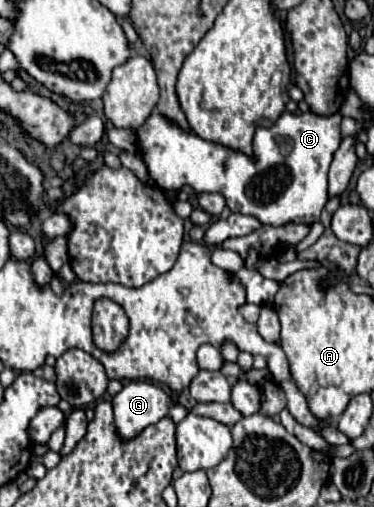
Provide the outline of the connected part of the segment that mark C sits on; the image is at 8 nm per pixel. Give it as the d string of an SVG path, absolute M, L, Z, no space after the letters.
M153 112L143 122L143 126L139 126L137 138L139 138L141 158L149 170L149 176L167 192L177 194L183 186L191 186L197 192L221 192L231 212L255 216L263 224L283 226L289 222L313 224L319 220L319 214L329 198L327 170L341 142L339 126L341 126L341 114L317 116L315 112L305 112L297 116L293 112L283 112L273 126L257 128L253 138L253 158L243 152L235 152L227 146L203 140L191 130L179 130L175 122L167 122L167 118L163 118L159 112Z

